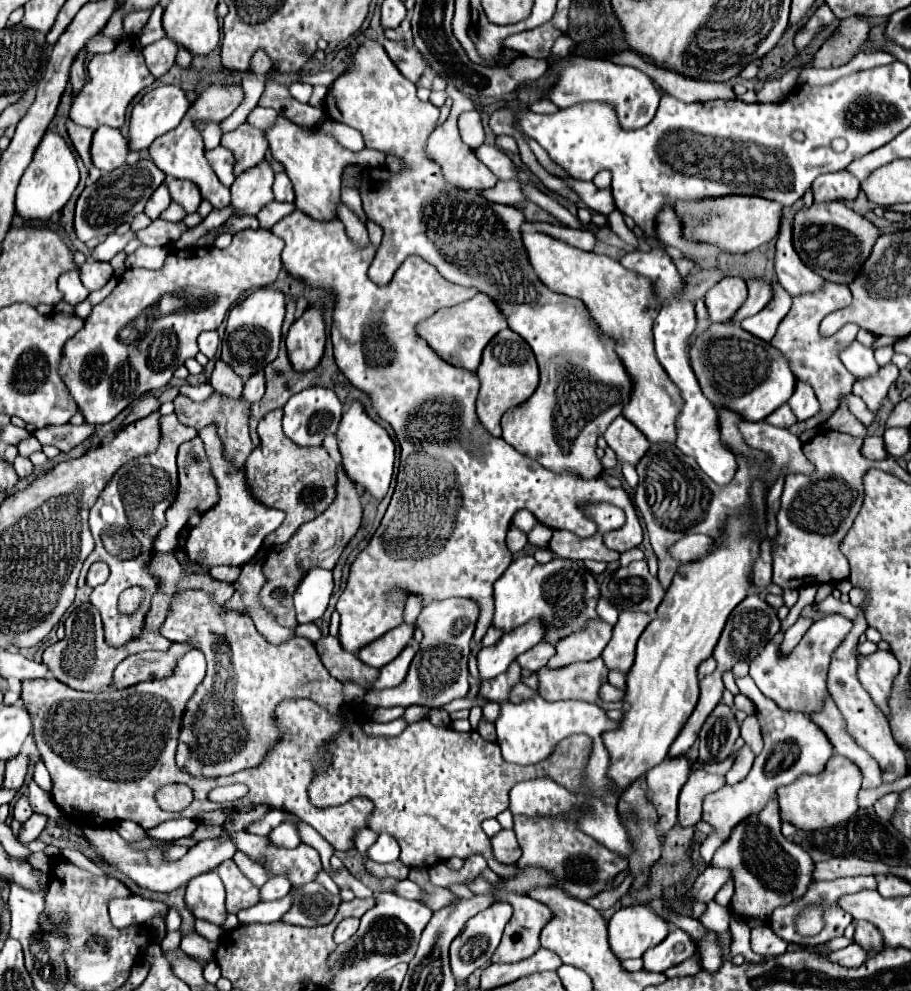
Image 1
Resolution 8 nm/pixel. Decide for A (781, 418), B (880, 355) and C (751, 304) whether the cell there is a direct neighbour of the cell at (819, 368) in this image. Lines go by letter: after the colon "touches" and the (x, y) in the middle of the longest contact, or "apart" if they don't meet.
A: apart
B: apart
C: apart

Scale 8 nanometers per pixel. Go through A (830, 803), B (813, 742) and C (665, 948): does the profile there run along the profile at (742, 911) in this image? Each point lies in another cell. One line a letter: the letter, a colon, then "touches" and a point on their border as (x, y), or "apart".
A: touches (779, 806)
B: touches (738, 824)
C: apart

